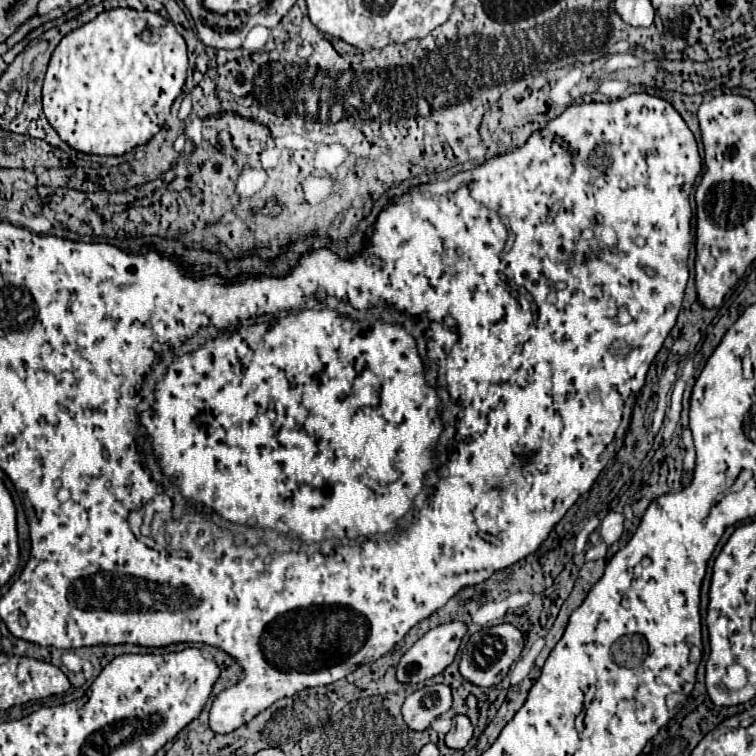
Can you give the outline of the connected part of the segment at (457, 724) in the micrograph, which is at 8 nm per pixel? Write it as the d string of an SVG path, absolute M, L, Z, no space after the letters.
M454 716L452 718L452 730L446 734L446 746L454 750L462 750L468 746L472 738L472 724L468 716Z

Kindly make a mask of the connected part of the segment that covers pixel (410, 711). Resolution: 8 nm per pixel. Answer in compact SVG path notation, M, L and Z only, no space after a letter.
M432 684L410 694L402 706L404 722L410 730L426 730L440 714L448 712L452 706L450 688L444 684Z

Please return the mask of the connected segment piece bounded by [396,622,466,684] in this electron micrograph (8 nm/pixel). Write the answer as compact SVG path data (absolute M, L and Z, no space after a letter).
M462 622L440 624L426 632L398 662L396 678L402 684L420 684L442 674L454 660L466 632Z

